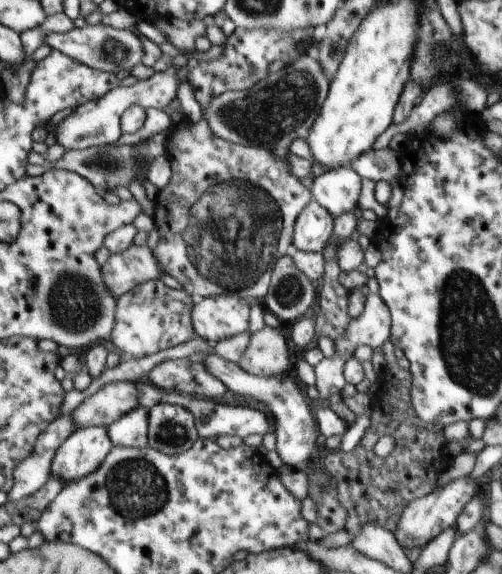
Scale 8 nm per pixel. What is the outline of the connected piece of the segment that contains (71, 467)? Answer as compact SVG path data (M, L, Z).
M107 427L79 429L58 450L52 464L52 476L61 477L66 483L78 483L97 473L114 449L114 442Z

